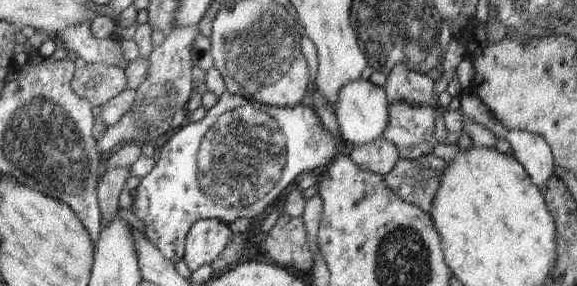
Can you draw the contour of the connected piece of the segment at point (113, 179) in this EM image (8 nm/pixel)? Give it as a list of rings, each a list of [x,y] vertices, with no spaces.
[[[114,168],[113,170],[107,171],[103,176],[100,177],[96,188],[96,195],[98,198],[98,205],[100,208],[101,225],[104,227],[110,223],[115,217],[118,216],[118,209],[121,204],[118,202],[121,191],[125,188],[127,178],[130,176],[128,169],[126,168]]]

